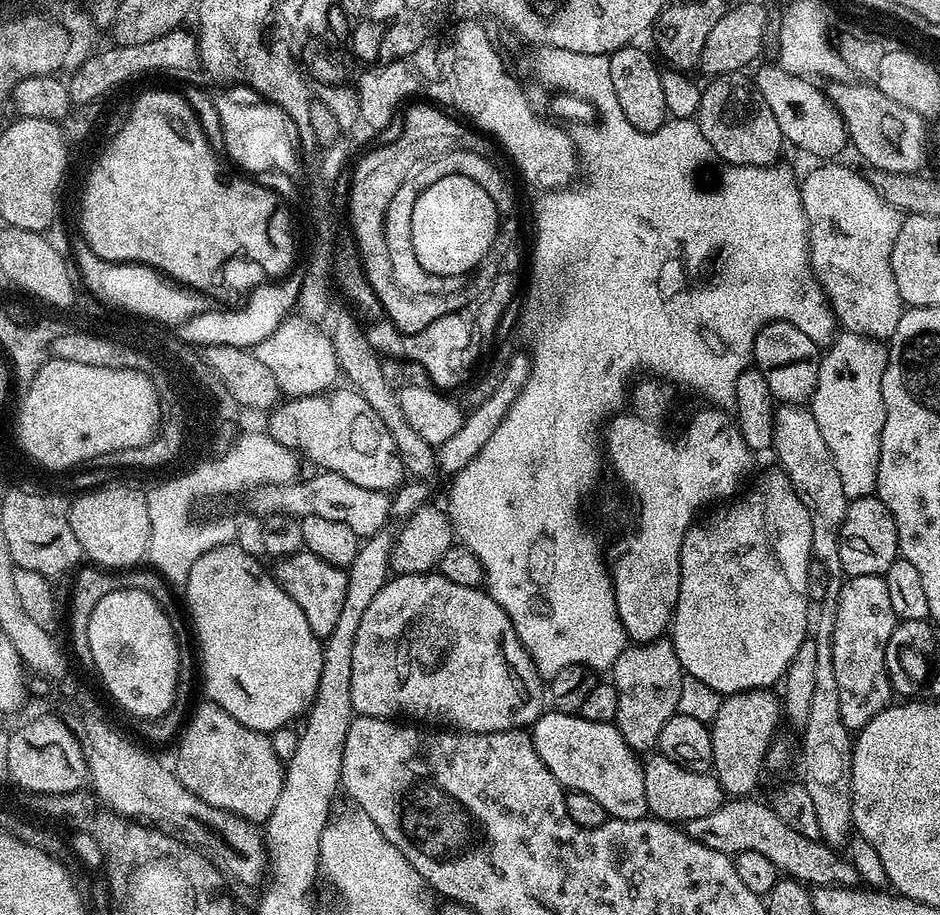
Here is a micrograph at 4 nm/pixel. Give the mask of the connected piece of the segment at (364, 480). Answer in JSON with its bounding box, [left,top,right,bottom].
[266,389,406,492]

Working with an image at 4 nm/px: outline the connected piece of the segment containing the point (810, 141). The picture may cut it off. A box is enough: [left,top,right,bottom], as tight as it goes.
[754,66,846,158]

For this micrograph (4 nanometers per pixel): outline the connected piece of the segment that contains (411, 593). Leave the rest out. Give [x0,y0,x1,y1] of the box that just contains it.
[350,574,546,732]

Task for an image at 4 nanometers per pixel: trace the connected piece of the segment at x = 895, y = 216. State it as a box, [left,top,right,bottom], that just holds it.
[800,162,906,341]

